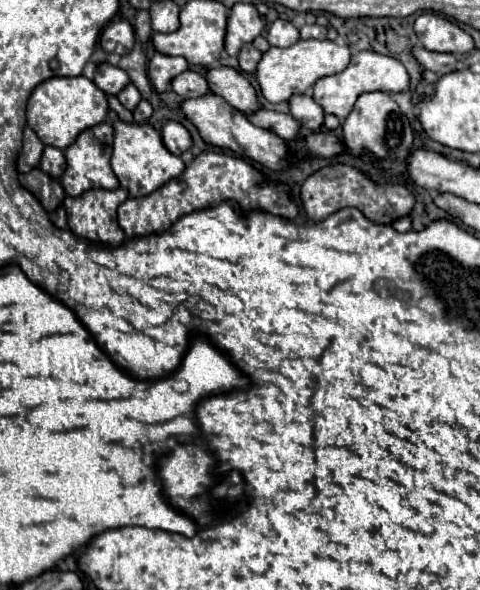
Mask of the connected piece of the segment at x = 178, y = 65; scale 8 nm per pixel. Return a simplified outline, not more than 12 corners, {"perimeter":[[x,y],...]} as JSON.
{"perimeter":[[156,51],[148,77],[158,91],[186,69],[184,57]]}

